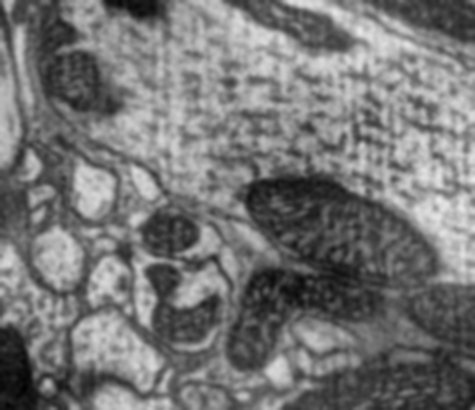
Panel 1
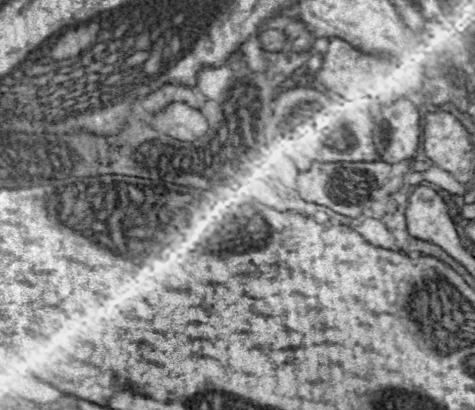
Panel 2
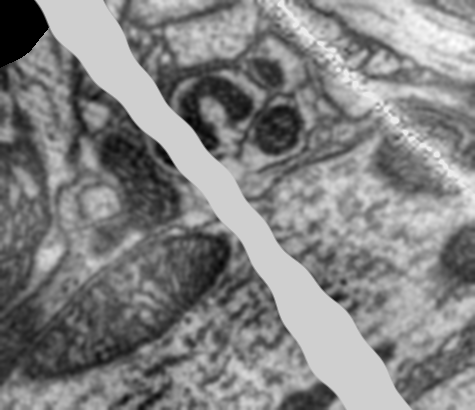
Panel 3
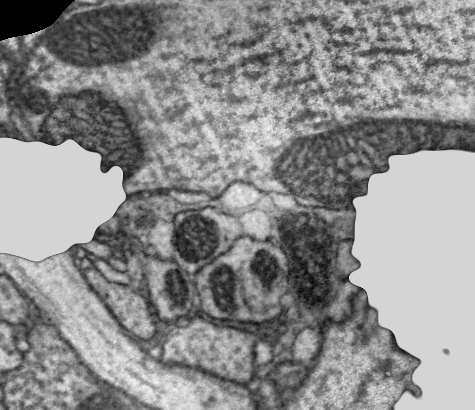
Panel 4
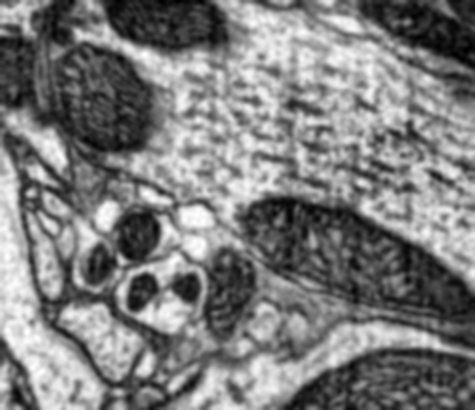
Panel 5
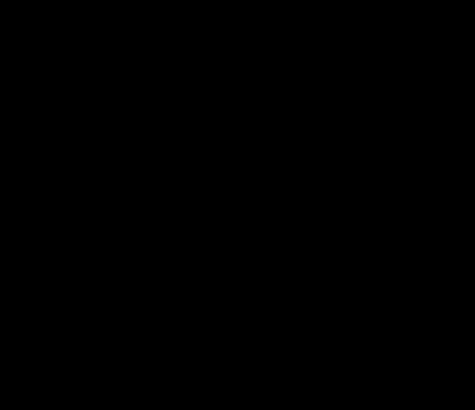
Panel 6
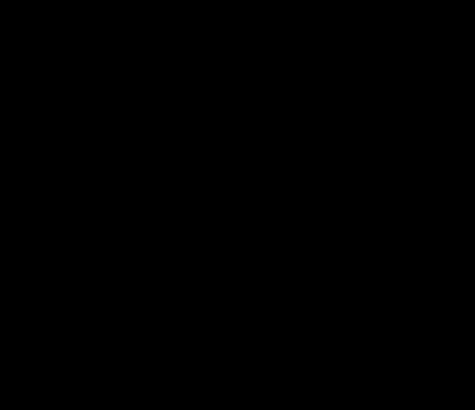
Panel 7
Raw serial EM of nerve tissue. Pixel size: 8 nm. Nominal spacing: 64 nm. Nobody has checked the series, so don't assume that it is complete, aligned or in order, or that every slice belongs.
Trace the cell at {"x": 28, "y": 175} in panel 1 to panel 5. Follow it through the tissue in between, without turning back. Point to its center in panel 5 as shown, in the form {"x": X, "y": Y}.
{"x": 37, "y": 172}

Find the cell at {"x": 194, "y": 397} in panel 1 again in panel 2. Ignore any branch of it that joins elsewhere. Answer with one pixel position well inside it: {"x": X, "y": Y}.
{"x": 296, "y": 33}

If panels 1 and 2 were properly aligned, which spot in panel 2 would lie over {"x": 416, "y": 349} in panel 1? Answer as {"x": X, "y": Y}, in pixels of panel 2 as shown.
{"x": 75, "y": 119}

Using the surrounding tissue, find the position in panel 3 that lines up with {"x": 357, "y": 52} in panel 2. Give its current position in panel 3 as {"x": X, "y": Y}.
{"x": 184, "y": 16}

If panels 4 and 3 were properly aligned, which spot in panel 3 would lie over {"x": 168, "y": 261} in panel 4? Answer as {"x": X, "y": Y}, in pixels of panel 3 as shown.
{"x": 293, "y": 96}

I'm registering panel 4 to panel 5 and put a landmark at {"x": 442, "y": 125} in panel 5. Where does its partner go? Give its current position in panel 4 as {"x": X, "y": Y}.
{"x": 416, "y": 1}

